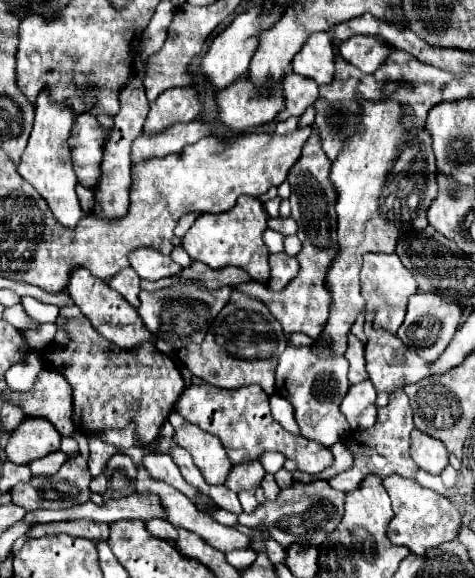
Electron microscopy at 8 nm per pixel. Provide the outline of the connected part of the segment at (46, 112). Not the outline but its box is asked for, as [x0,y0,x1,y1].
[18,90,82,228]

